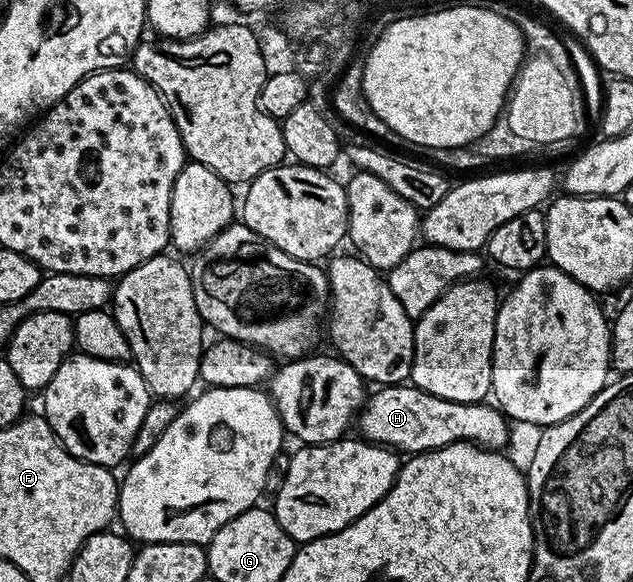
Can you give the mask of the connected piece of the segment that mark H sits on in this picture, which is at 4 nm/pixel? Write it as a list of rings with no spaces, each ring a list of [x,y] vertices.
[[[413,383],[384,385],[369,394],[356,417],[363,438],[385,445],[402,455],[430,453],[458,441],[469,441],[483,449],[502,451],[512,440],[511,422],[501,409],[490,403],[456,403],[417,389]]]

